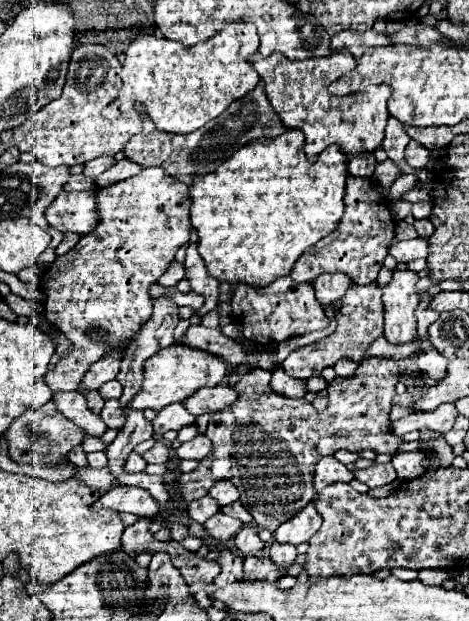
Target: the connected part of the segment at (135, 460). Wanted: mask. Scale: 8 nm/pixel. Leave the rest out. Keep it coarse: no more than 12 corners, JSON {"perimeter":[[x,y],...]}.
{"perimeter":[[136,452],[128,456],[124,470],[142,472],[146,462]]}

